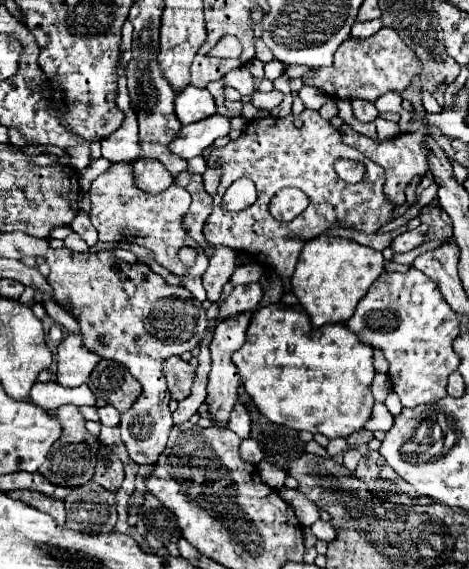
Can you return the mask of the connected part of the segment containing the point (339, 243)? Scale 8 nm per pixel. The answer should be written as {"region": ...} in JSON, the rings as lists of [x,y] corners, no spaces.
{"region":[[[318,235],[316,239],[306,241],[300,251],[296,271],[290,279],[292,293],[310,315],[314,327],[346,323],[352,317],[360,297],[366,295],[368,287],[384,273],[384,265],[386,259],[372,247],[364,247],[344,237]]]}

